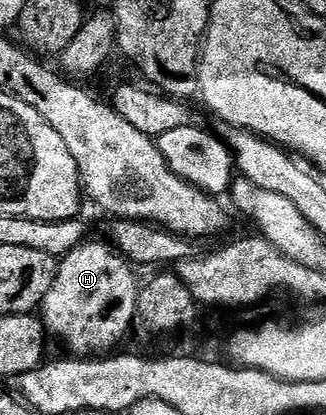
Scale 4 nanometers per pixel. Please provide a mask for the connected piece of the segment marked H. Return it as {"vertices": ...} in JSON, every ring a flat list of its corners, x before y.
{"vertices":[[85,241,59,260,53,289,45,293,41,308,44,328,54,338,56,335,75,357,99,357,118,348,115,346,126,337,131,322,136,322,139,309,136,268,110,242,91,242]]}

